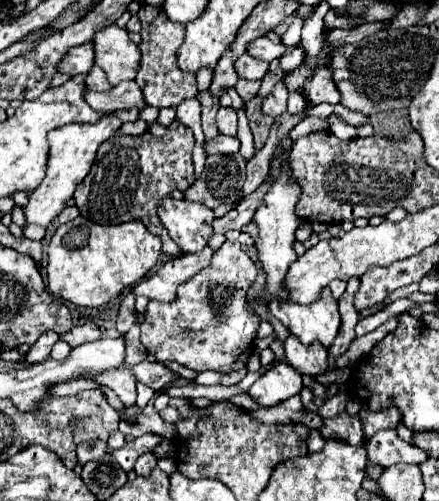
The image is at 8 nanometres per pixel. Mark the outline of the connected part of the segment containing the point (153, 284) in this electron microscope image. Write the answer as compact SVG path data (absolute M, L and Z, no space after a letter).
M205 246L201 252L195 254L181 254L165 262L153 276L133 286L137 296L147 296L151 300L173 302L177 294L177 286L187 282L211 262L213 250Z

